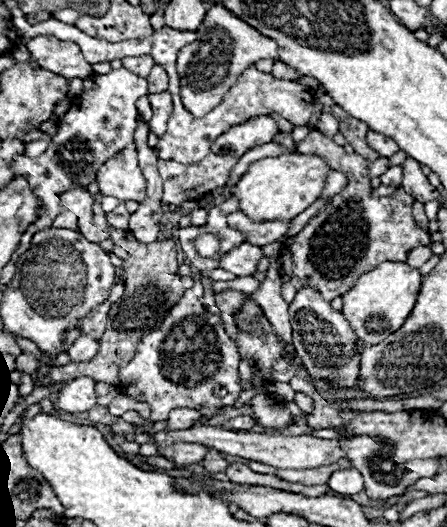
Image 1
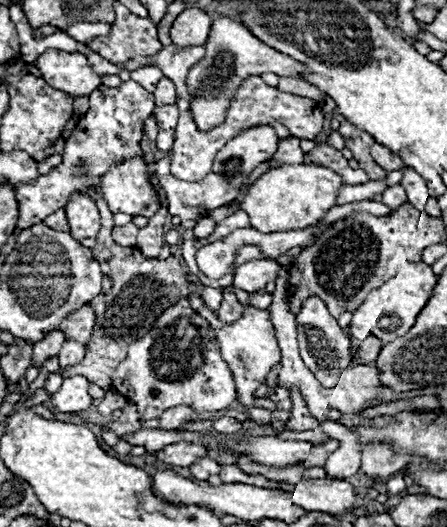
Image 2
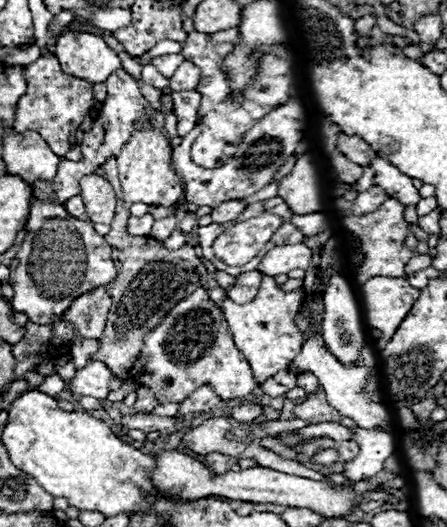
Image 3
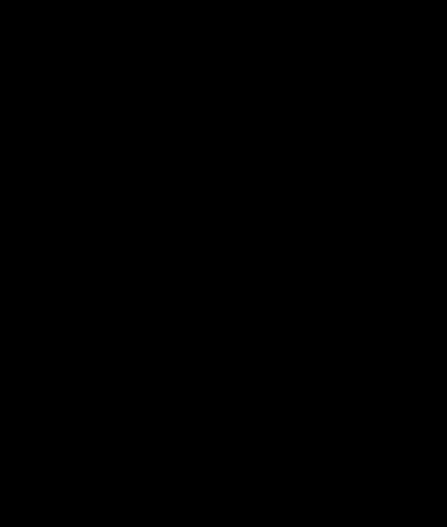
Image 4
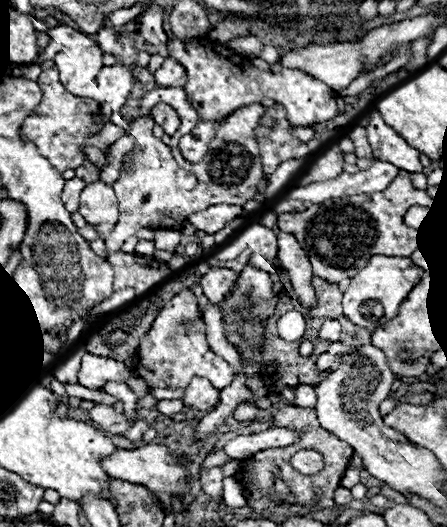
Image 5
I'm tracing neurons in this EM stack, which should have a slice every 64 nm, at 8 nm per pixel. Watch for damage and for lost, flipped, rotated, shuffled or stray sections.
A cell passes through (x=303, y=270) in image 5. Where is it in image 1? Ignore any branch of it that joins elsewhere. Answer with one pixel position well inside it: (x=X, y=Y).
(x=322, y=339)

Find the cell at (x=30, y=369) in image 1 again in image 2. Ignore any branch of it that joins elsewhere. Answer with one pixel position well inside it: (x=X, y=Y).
(x=14, y=365)

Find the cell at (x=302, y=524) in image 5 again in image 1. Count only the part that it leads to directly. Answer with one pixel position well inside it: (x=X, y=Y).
(x=287, y=524)

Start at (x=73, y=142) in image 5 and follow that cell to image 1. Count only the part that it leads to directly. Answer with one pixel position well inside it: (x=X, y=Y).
(x=28, y=96)

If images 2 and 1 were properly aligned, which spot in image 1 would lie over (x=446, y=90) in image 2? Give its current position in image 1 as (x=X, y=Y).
(x=440, y=74)

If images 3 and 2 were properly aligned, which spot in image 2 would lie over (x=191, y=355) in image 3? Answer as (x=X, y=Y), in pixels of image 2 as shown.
(x=178, y=367)

